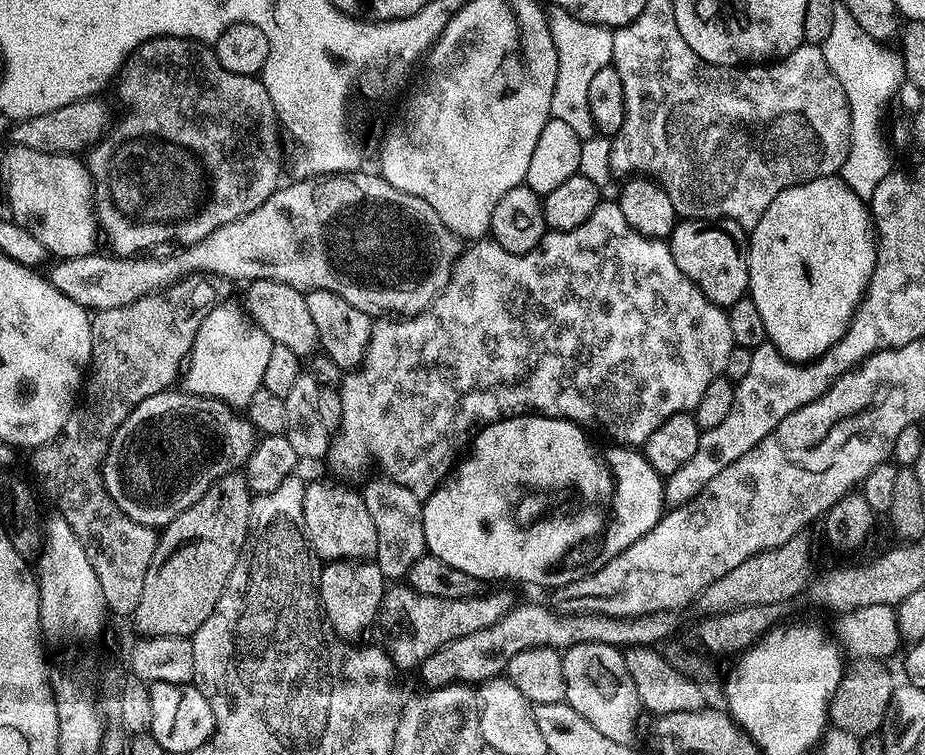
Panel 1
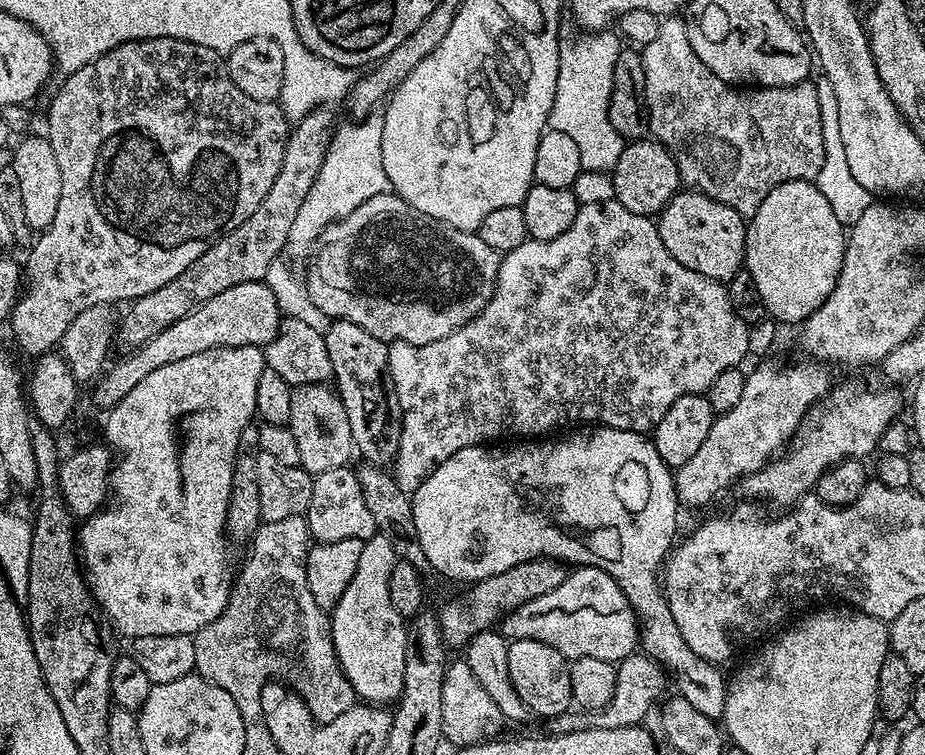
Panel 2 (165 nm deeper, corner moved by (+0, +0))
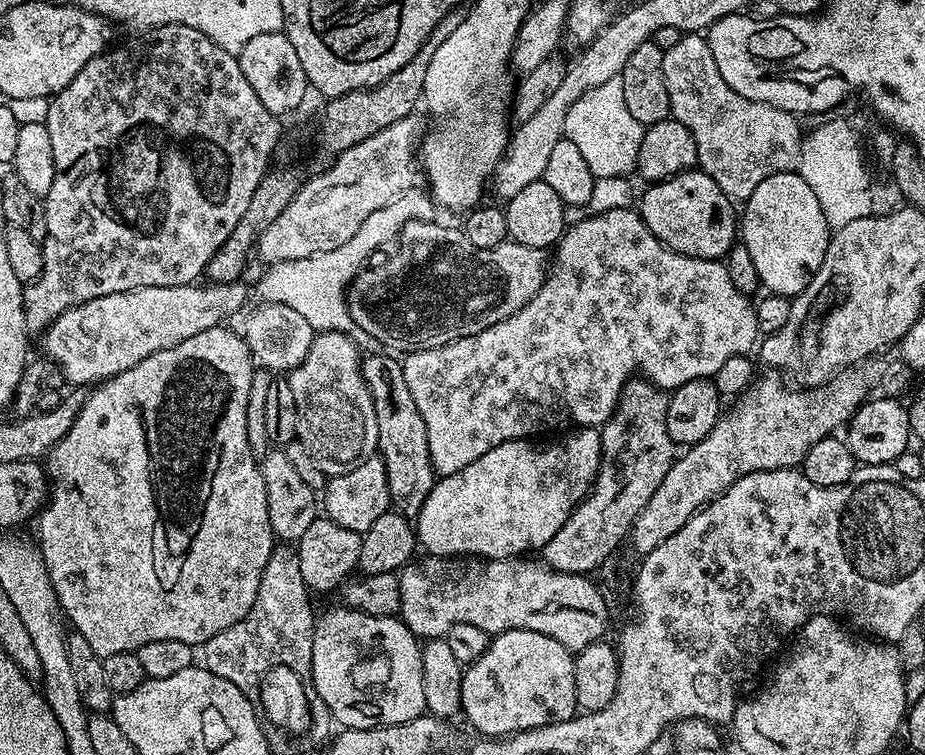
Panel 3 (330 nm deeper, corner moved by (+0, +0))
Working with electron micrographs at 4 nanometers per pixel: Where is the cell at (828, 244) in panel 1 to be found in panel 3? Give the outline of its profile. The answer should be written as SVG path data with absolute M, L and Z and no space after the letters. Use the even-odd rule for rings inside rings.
M795 171L779 172L766 178L766 182L762 182L762 186L758 186L754 194L750 194L743 208L742 242L754 258L754 267L758 270L761 285L768 288L769 293L795 298L802 290L806 290L806 286L812 281L812 275L816 273L818 266L822 266L822 258L830 239L830 229L822 214L822 206L818 206L818 198L814 198L814 190L810 190L810 186Z

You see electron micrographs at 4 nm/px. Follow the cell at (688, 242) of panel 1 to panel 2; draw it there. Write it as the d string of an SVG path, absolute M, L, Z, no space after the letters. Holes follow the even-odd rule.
M681 190L658 214L655 221L662 246L670 250L682 266L694 270L700 276L717 282L731 280L735 272L741 271L744 262L745 217L730 206L718 202L701 192Z

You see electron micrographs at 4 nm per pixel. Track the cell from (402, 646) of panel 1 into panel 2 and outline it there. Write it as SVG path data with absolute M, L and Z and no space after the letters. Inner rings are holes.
M537 558L522 562L518 566L510 566L510 570L502 570L502 574L494 574L485 580L475 581L469 587L472 589L461 600L450 601L441 612L438 612L443 643L449 649L463 649L479 632L489 631L495 625L492 623L496 619L497 623L518 606L534 598L542 598L542 594L550 594L550 590L562 586L568 573L569 569L561 561Z

